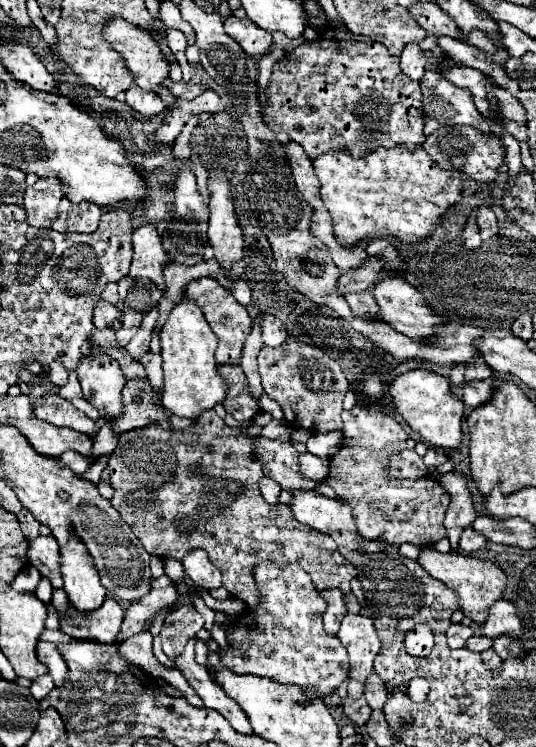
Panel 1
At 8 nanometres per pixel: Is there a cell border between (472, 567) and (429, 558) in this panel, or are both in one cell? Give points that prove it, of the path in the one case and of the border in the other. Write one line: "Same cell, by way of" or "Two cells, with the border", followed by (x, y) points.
Same cell, by way of (450, 559)

